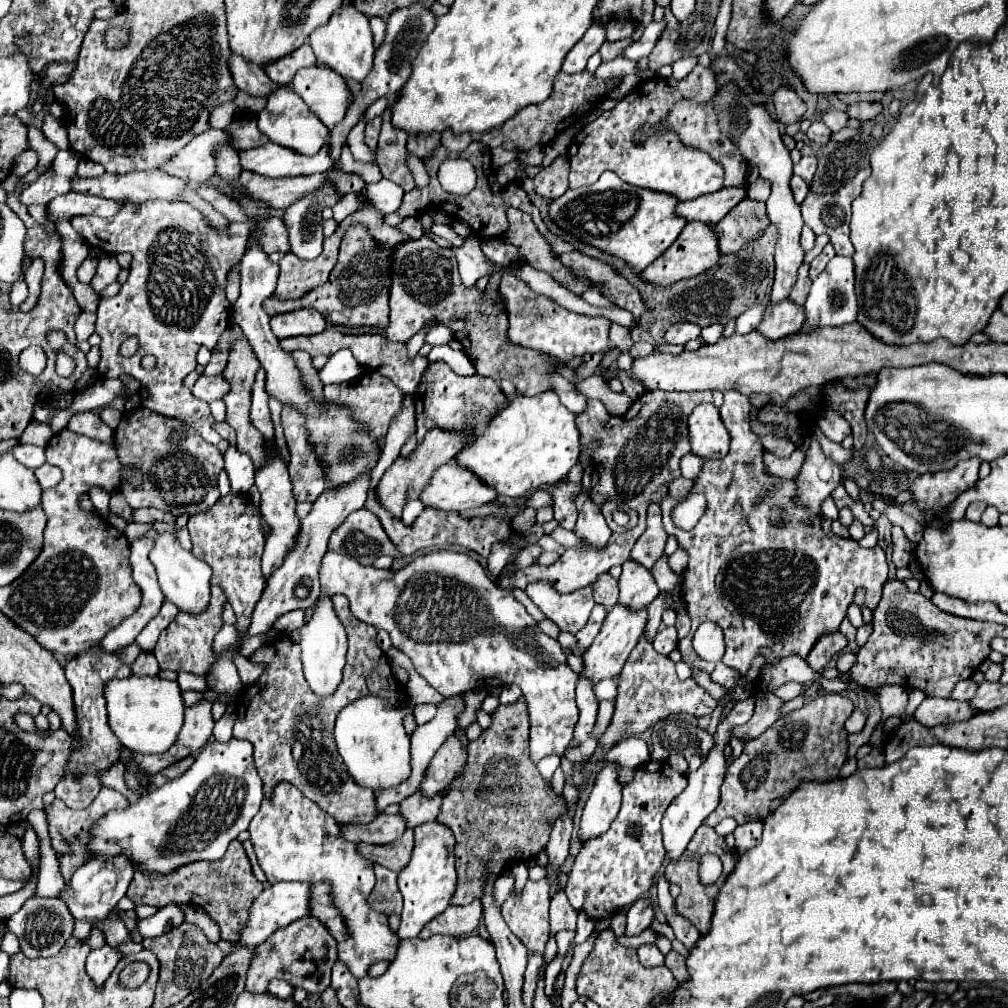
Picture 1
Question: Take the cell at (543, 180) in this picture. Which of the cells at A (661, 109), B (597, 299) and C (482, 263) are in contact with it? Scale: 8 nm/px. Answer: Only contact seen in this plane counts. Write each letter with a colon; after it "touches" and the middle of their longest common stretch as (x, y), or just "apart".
A: touches (569, 170)
B: apart
C: apart

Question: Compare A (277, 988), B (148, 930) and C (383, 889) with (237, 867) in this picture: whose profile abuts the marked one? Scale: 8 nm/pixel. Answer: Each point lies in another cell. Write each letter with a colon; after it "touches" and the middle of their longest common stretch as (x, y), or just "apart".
A: apart
B: touches (168, 903)
C: apart

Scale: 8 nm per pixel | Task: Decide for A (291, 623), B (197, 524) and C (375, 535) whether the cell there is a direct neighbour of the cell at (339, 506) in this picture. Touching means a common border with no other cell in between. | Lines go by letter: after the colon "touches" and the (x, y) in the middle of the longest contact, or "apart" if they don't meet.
A: touches (286, 613)
B: touches (254, 608)
C: touches (340, 525)

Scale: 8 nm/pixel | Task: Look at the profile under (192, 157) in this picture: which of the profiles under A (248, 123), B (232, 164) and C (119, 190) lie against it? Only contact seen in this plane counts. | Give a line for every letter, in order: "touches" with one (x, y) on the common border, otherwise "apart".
A: touches (229, 136)
B: touches (214, 156)
C: touches (173, 176)

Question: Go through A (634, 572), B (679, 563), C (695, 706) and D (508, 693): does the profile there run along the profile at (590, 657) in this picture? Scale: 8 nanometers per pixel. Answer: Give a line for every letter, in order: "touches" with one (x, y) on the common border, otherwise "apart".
A: touches (630, 607)
B: apart
C: touches (630, 653)
D: apart

